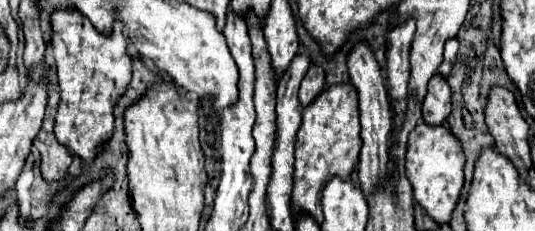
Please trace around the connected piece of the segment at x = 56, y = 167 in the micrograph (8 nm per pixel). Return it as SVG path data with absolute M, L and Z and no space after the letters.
M50 84L48 92L50 92L50 98L48 98L48 106L46 106L46 116L44 116L44 124L42 124L40 134L34 138L34 148L42 156L40 168L42 168L44 180L60 182L68 174L68 166L72 162L72 156L54 138L54 116L56 116L58 100L60 100L56 84Z

